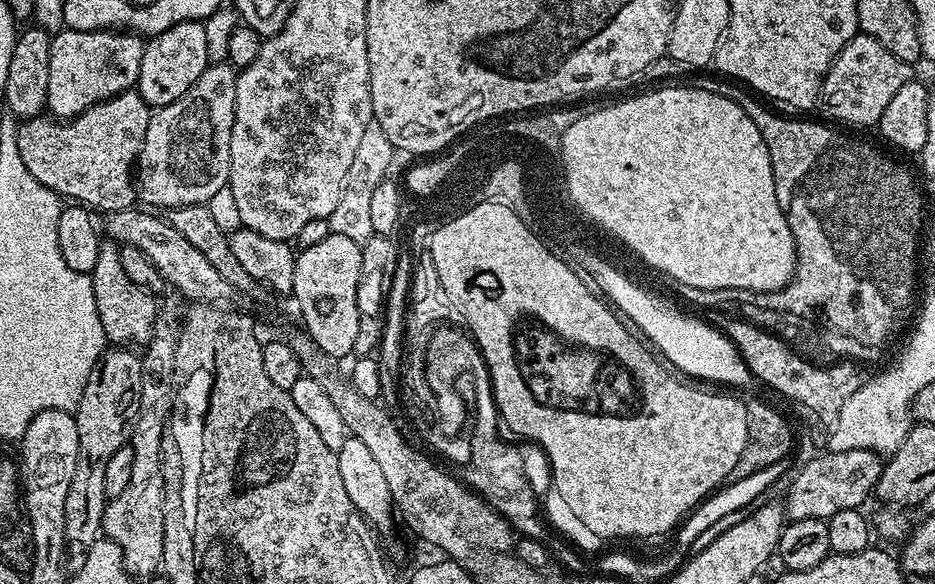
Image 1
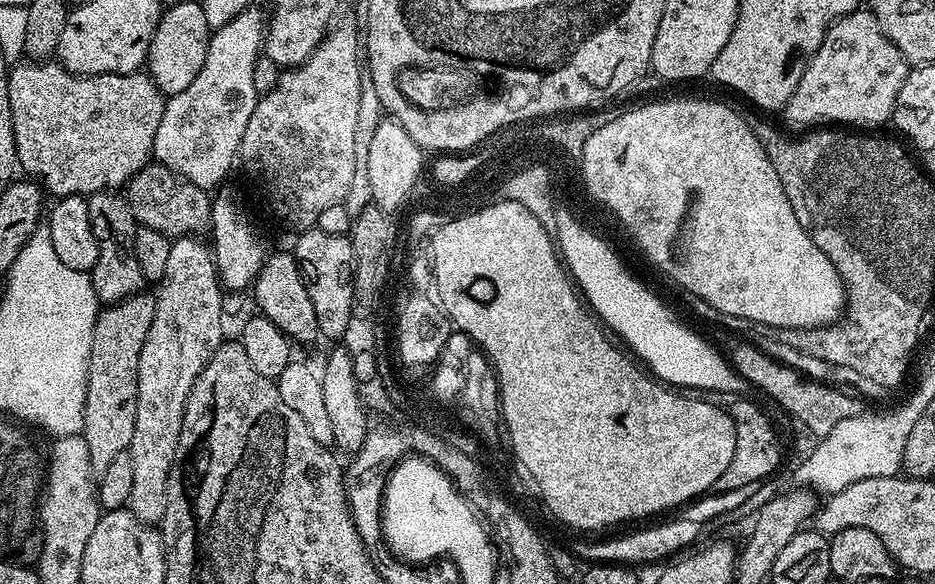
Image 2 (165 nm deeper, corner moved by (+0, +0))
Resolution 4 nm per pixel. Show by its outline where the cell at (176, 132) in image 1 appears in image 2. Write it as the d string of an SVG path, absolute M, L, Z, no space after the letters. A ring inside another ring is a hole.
M247 8L242 14L226 22L226 26L213 31L210 46L206 50L206 62L202 62L198 78L194 78L194 82L190 82L190 86L186 86L182 94L174 94L165 99L162 122L158 122L158 134L154 134L153 157L176 173L181 180L188 180L205 190L212 190L215 184L222 183L232 164L234 168L242 134L246 134L246 122L250 122L250 114L254 114L258 99L258 93L254 90L254 64L262 54L266 31L265 13L260 13L258 8Z

